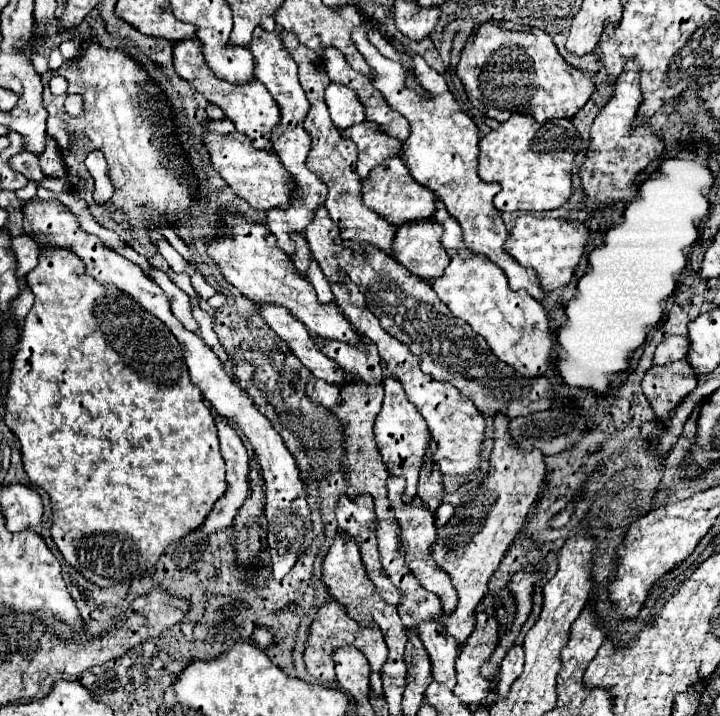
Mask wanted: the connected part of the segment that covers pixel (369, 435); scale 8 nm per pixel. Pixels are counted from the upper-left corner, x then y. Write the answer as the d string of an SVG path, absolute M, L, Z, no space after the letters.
M361 337L363 343L367 345L365 351L357 351L355 347L349 347L349 343L333 343L327 339L317 339L319 349L335 359L339 363L339 367L343 367L347 373L353 373L357 377L357 383L345 385L345 387L337 387L331 385L327 381L315 379L311 377L307 383L307 395L321 403L323 407L331 409L345 425L345 437L347 437L347 447L345 447L345 455L341 457L343 469L347 471L349 477L349 489L347 489L347 497L355 497L359 493L369 493L379 495L383 489L387 491L387 465L383 463L383 457L377 449L377 441L375 441L375 433L373 433L373 423L375 417L381 409L381 401L383 401L383 371L381 371L381 357L377 353L377 347L373 347L373 343L369 343L365 337Z

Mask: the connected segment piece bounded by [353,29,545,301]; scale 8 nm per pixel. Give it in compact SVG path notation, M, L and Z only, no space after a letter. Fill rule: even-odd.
M357 29L353 31L353 41L359 49L359 53L367 59L369 67L371 67L371 79L375 83L375 87L383 93L383 97L387 99L389 107L397 113L401 113L409 123L411 123L411 137L407 141L403 141L403 159L413 175L415 181L419 181L421 185L429 187L447 207L449 215L457 219L457 223L463 229L463 241L465 247L473 253L481 253L485 257L489 257L493 263L497 263L507 279L509 279L509 287L513 291L527 291L531 297L535 297L537 301L545 299L545 291L539 285L539 277L533 269L521 267L513 257L509 257L509 253L505 251L505 241L509 239L509 231L501 219L501 211L493 207L493 197L499 193L501 185L497 181L483 181L477 175L477 155L479 155L479 129L477 125L471 121L471 117L467 117L461 107L457 105L457 101L453 99L443 75L439 75L435 69L431 69L417 53L413 53L407 47L401 47L399 43L393 41L393 45L401 51L407 51L413 57L413 73L417 75L417 81L421 83L421 87L425 91L429 91L433 95L433 99L423 99L421 95L417 95L413 89L405 87L405 69L383 57L369 41L365 35L365 29Z

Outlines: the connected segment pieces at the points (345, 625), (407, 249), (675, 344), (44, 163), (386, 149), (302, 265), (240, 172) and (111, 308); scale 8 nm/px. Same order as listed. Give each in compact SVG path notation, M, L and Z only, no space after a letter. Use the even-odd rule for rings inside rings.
M331 601L331 603L323 605L317 611L317 617L315 617L313 625L311 625L311 633L309 633L309 639L307 639L307 645L305 645L305 667L307 667L307 671L323 685L337 685L333 653L337 649L345 647L345 645L357 647L367 657L373 671L381 673L381 669L383 669L383 665L387 661L387 655L389 655L389 649L387 649L387 643L383 639L381 629L361 625L359 621L349 617L349 611L347 611L345 605L341 605L339 601Z
M433 219L403 223L393 243L393 259L421 279L437 279L449 265L441 235L443 227Z
M667 337L663 343L657 345L655 355L653 355L653 363L665 365L669 361L685 359L687 349L689 349L689 341L685 337Z
M47 135L47 145L45 145L45 151L39 155L39 165L41 165L41 171L47 175L47 177L67 177L67 167L63 163L63 155L61 155L61 149L57 147L55 139Z
M369 121L345 129L343 135L349 137L359 149L357 173L361 179L365 179L373 167L383 163L385 157L395 155L401 147L401 141L397 137L391 137L381 129L381 125Z
M297 233L297 235L293 235L293 241L295 241L297 251L295 251L295 255L291 257L291 261L293 261L293 265L297 267L299 273L305 273L307 267L309 267L309 261L313 259L313 257L311 257L311 251L309 251L309 245L307 245L307 239L305 239L303 233Z
M229 119L209 121L209 129L205 131L205 145L211 153L213 167L221 173L221 177L231 185L231 189L247 199L253 209L269 211L273 207L289 207L291 199L297 191L297 183L293 175L283 167L275 153L267 153L253 147L253 141L247 135L241 135Z
M41 247L41 249L43 253L39 257L39 265L25 277L27 285L35 293L35 305L25 317L25 323L21 327L21 343L17 355L13 357L13 371L7 385L5 423L21 443L23 465L29 475L29 481L45 489L51 497L51 507L53 507L51 535L63 559L95 585L111 587L117 583L129 583L131 579L139 577L143 571L153 567L169 543L179 541L187 533L199 529L199 525L211 513L213 505L225 495L227 491L225 461L219 453L215 421L211 409L205 405L201 391L191 383L179 341L157 317L149 315L147 311L141 311L141 307L137 307L137 303L133 303L127 295L101 287L91 275L85 273L85 263L71 251L57 247L55 249Z

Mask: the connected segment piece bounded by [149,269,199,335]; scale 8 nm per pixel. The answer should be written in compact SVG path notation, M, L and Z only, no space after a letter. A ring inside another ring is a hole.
M155 271L153 275L149 275L157 285L161 285L161 289L169 295L171 299L171 309L173 309L173 315L183 323L185 329L193 331L195 335L199 335L199 323L193 319L193 311L191 311L191 305L189 305L189 295L183 293L163 271Z

